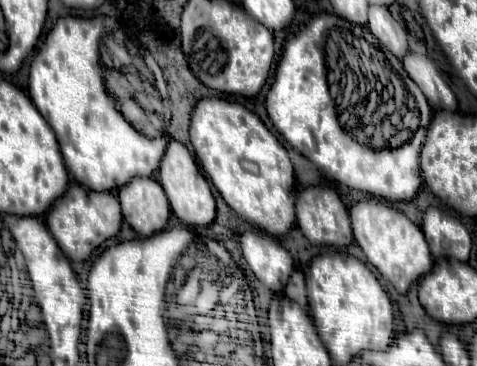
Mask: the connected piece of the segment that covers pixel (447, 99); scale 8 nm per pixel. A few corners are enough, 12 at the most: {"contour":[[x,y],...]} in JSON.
{"contour":[[408,52],[404,70],[432,110],[458,108],[430,58]]}

